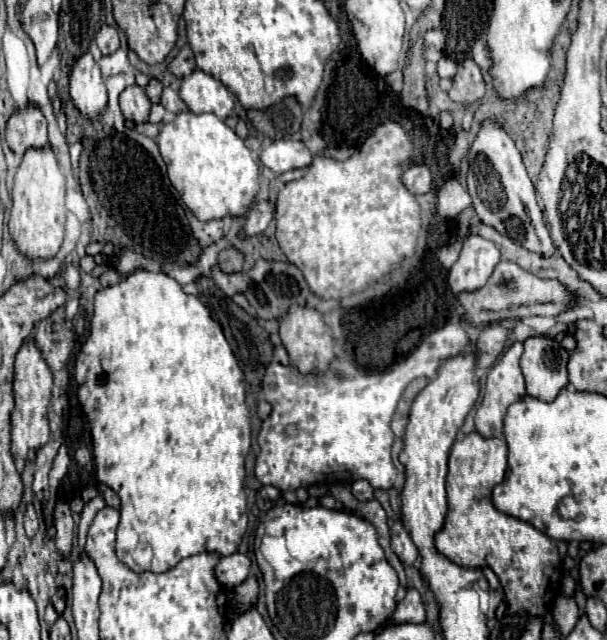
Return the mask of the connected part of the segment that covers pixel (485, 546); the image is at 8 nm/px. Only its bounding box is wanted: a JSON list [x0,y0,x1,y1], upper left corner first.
[436,432,562,616]

